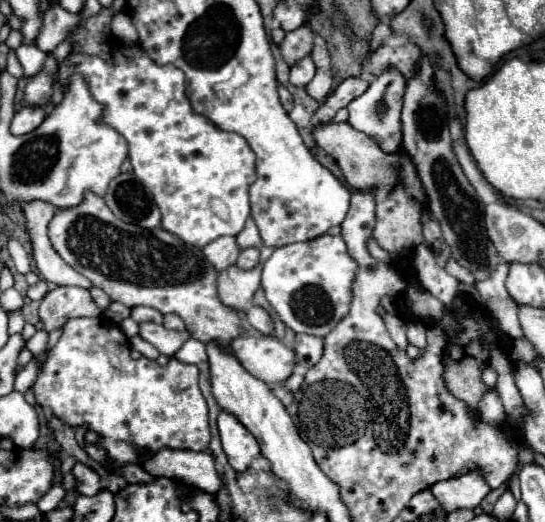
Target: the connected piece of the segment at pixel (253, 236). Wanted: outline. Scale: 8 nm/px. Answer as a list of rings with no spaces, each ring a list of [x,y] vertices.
[[[248,218],[246,228],[236,236],[236,242],[238,242],[238,246],[240,246],[242,250],[244,250],[244,248],[260,248],[260,246],[262,246],[260,232],[258,232],[256,224],[252,222],[252,218]]]

